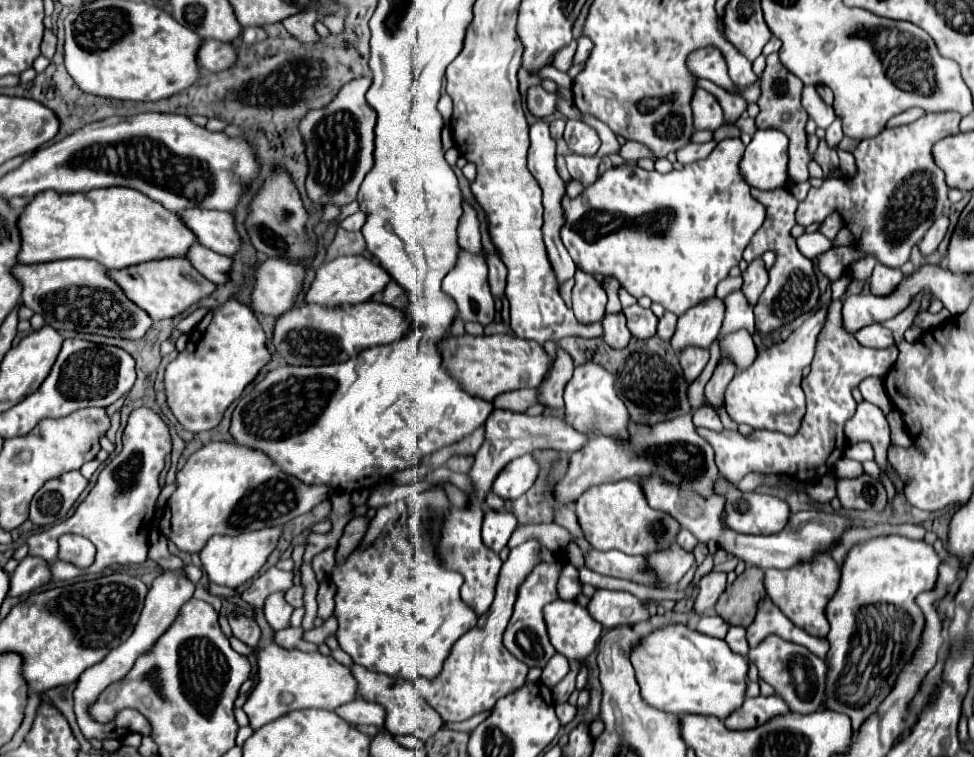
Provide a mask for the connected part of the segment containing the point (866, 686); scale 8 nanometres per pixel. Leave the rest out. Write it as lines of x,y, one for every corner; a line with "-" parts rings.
900,535
876,537
864,543
858,543
850,549
844,565
842,579
832,603
826,607
826,615
830,621
828,631
828,673
826,673
826,701
824,709
846,713
852,719
852,729
860,731
862,723
874,715
880,703
894,689
900,671
906,663
912,661
916,649
922,643
922,633
926,627
924,613
916,605
916,595
922,591
936,589
938,583
938,567
942,565
942,557
936,553
932,545
926,541
912,541

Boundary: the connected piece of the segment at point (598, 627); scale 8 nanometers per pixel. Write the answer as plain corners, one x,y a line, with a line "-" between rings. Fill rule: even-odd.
554,601
546,607
544,619
554,649
572,661
586,661
602,635
602,623
576,601

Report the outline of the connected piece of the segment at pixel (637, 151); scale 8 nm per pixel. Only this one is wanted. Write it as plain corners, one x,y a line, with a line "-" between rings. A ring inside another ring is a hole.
628,141
628,143
624,143
624,147
622,147
622,157
624,157
624,159
630,159
630,161
638,161
640,157
656,159
656,157
652,155
652,151
650,151
648,147
644,147
642,143
638,143
638,141

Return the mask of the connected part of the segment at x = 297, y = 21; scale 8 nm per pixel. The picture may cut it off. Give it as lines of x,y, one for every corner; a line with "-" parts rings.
314,9
300,11
296,15
290,15
282,21
282,25
288,29
288,33
300,41
318,41
318,33
314,29
318,15

